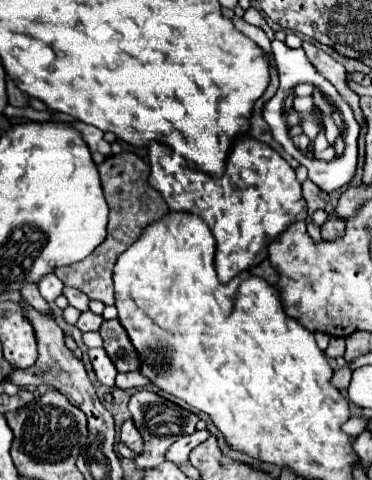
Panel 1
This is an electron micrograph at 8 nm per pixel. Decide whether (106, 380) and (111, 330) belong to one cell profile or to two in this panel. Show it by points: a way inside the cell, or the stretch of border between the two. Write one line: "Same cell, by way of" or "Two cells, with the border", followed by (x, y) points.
Two cells, with the border (103, 348), (118, 370), (118, 373)

